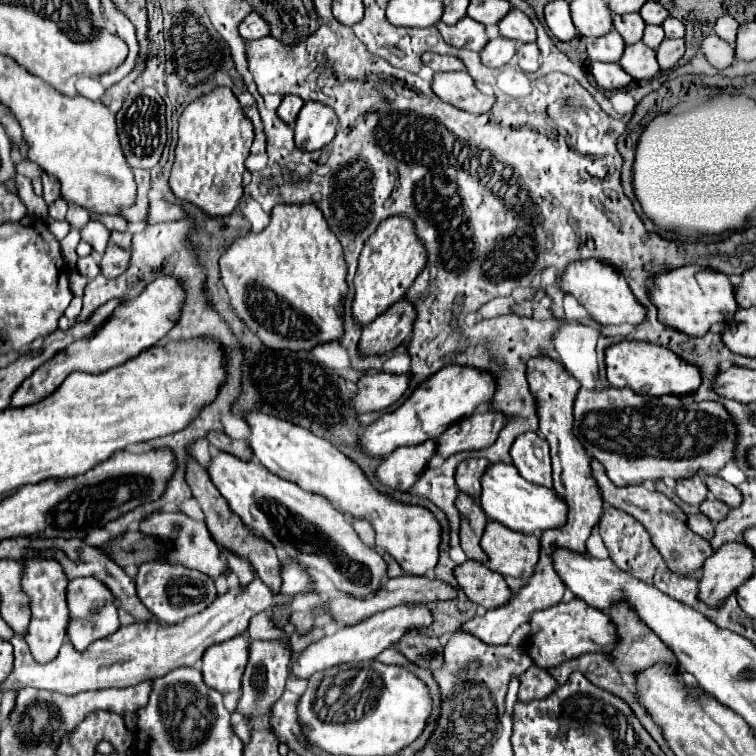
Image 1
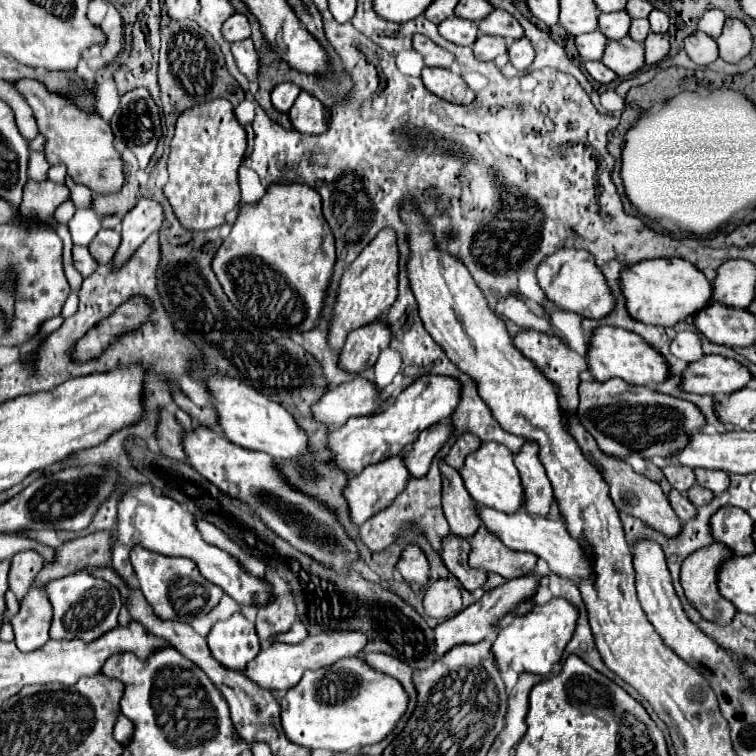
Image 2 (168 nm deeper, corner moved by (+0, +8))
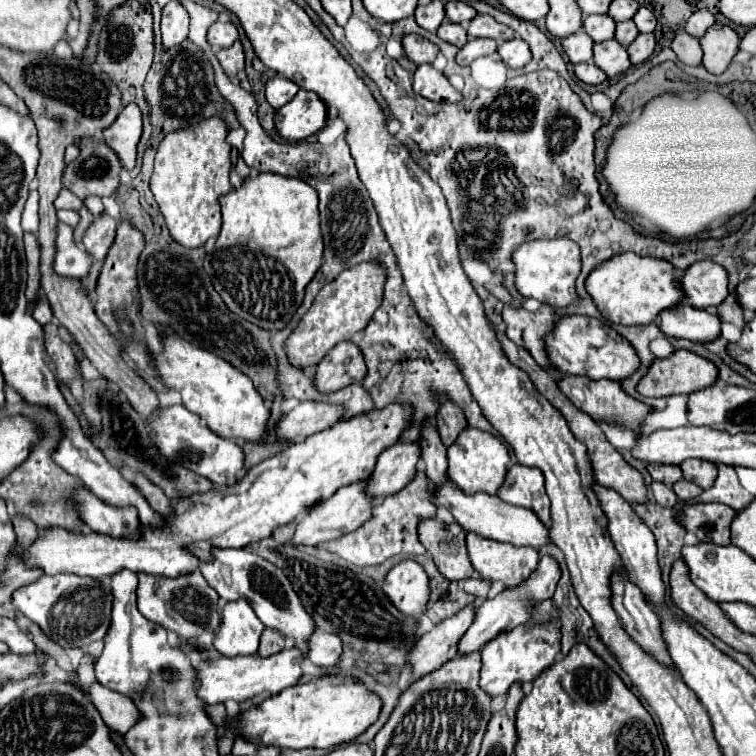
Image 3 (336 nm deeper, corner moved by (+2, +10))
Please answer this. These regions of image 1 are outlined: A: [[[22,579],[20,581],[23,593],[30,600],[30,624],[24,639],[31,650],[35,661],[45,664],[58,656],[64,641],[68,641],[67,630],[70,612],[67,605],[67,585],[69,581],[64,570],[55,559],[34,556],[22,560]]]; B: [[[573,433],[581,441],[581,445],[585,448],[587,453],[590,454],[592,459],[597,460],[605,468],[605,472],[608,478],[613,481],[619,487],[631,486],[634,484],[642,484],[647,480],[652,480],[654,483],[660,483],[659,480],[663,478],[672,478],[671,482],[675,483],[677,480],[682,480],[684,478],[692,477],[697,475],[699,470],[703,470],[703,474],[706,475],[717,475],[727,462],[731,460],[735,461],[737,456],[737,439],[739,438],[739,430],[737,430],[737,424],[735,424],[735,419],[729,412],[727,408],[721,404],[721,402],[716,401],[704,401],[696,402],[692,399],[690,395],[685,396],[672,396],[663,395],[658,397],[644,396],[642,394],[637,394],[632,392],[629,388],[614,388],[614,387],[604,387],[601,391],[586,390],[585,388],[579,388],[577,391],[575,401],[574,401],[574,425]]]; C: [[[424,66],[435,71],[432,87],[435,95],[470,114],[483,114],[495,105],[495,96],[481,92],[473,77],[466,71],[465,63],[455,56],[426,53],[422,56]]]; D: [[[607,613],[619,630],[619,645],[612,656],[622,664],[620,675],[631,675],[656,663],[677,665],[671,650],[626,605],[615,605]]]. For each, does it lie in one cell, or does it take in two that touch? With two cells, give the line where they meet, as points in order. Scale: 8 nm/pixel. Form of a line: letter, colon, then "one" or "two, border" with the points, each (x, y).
A: one
B: one
C: two, border (465, 71), (460, 69), (436, 73)
D: one

